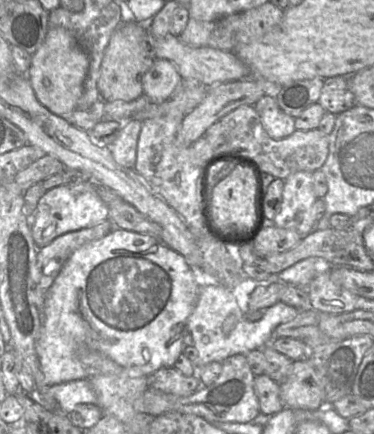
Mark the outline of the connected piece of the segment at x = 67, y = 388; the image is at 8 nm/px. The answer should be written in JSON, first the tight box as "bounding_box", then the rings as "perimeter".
{"bounding_box":[49,379,97,414],"perimeter":[[[79,379],[49,387],[58,409],[69,414],[78,404],[97,404],[96,393],[88,379]]]}

